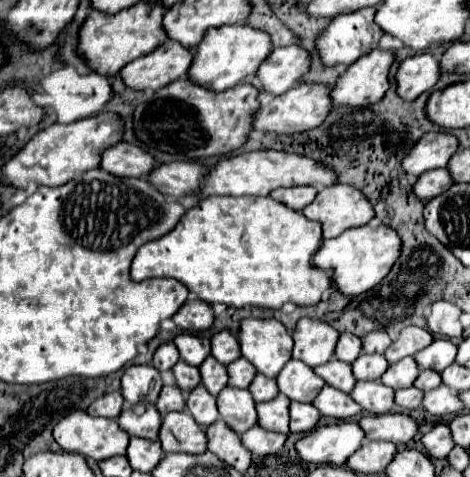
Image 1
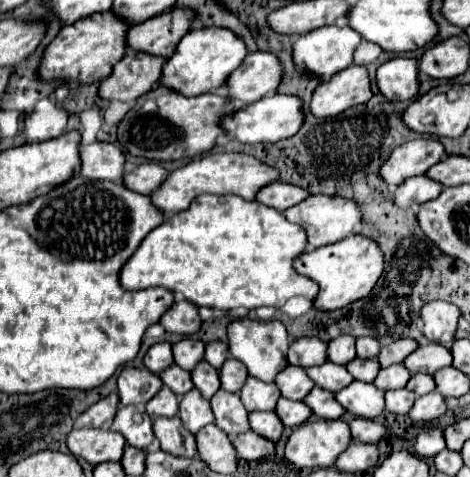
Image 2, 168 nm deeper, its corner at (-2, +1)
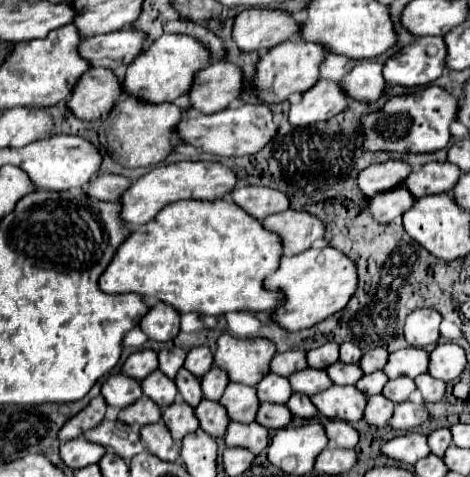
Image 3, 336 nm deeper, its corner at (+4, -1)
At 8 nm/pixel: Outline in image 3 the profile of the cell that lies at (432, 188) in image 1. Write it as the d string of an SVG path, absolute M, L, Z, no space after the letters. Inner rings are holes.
M398 185L390 191L378 193L370 199L370 209L376 221L380 223L390 223L396 217L402 217L406 213L406 209L410 209L410 205L414 205L416 197L404 187Z

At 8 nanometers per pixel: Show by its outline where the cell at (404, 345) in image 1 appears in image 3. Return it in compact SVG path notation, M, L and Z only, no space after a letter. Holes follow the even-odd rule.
M374 347L370 351L366 351L360 359L360 367L364 373L374 373L376 369L384 369L386 361L388 361L388 355L390 351L388 349L382 349L382 347Z

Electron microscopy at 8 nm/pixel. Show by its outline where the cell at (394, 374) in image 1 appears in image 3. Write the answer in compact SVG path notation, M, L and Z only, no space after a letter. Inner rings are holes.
M374 371L374 373L370 373L370 375L364 375L364 377L356 383L356 387L358 387L366 397L370 397L370 395L382 393L382 389L384 389L386 383L388 383L386 373L384 373L384 371Z

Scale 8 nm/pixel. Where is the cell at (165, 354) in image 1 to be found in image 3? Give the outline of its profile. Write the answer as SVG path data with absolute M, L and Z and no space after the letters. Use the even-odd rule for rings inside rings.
M142 349L132 353L126 363L124 363L124 373L130 375L132 379L142 381L144 377L148 377L152 371L158 369L158 353L152 349Z

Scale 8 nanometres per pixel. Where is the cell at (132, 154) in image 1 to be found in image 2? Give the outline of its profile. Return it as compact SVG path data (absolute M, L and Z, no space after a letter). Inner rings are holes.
M96 141L90 145L80 145L80 161L82 161L80 175L86 179L116 183L124 175L126 159L122 151L112 143Z

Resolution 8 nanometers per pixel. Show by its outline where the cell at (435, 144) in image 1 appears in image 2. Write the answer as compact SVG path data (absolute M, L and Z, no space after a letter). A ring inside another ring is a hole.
M432 137L414 139L392 151L390 159L380 169L380 177L387 187L394 191L406 179L414 175L426 175L426 171L432 165L436 165L442 157L444 147L438 139Z

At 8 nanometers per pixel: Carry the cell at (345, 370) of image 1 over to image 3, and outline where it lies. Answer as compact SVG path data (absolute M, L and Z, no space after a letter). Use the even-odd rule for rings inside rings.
M308 367L308 369L302 369L298 373L294 373L290 377L290 383L292 383L292 389L298 391L298 393L306 393L306 395L314 395L314 393L320 393L324 389L328 389L332 385L330 377L326 371L318 371L314 367Z

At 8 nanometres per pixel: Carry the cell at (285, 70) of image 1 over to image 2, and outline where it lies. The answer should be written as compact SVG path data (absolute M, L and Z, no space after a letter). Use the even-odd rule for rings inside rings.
M250 53L242 65L234 69L226 79L228 99L242 103L254 103L268 93L274 93L282 77L282 65L272 53Z

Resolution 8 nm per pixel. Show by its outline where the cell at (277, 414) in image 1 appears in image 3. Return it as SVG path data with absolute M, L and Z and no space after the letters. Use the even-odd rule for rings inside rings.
M232 421L228 425L226 437L224 437L228 447L244 447L252 453L262 453L268 447L268 429L254 423L238 423Z

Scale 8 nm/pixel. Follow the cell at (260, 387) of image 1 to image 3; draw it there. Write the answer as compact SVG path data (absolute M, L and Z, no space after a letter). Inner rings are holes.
M230 383L220 399L220 403L226 407L232 421L240 423L252 423L258 413L258 397L256 387L246 387L238 383Z

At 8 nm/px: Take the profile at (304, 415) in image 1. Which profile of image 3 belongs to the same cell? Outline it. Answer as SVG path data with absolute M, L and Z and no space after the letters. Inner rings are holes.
M262 403L256 415L256 421L264 425L266 429L282 429L292 421L292 413L286 409L286 405L270 405Z

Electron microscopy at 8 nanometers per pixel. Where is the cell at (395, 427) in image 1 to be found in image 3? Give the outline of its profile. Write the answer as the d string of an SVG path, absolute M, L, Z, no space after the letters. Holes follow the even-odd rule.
M328 421L324 423L326 435L330 439L332 447L340 447L340 449L354 449L358 445L358 431L346 423L346 421Z

